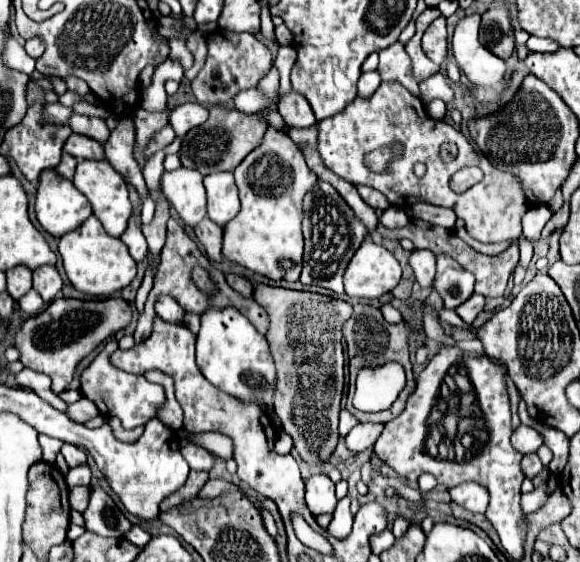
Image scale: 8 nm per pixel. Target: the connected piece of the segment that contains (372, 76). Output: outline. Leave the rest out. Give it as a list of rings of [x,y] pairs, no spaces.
[[[365,72],[365,74],[361,74],[361,78],[357,82],[357,94],[361,98],[373,96],[375,90],[379,88],[379,84],[381,84],[381,78],[379,78],[377,72]]]

